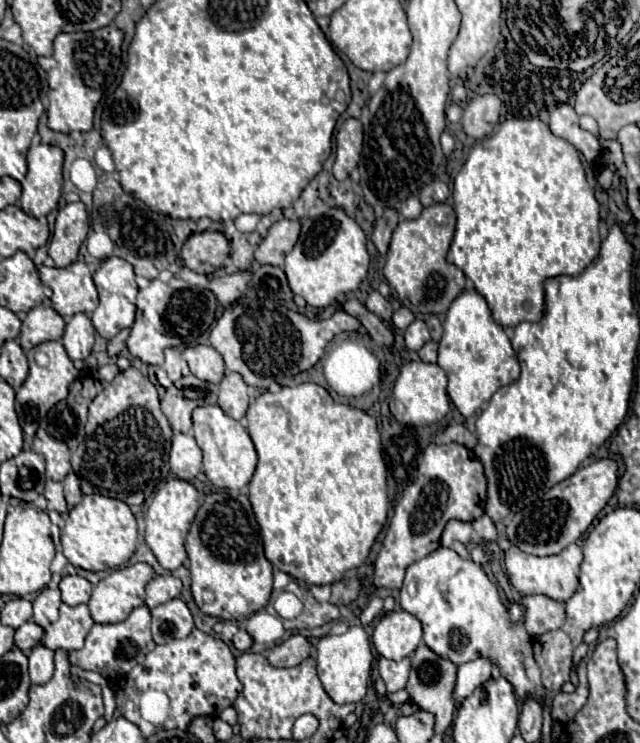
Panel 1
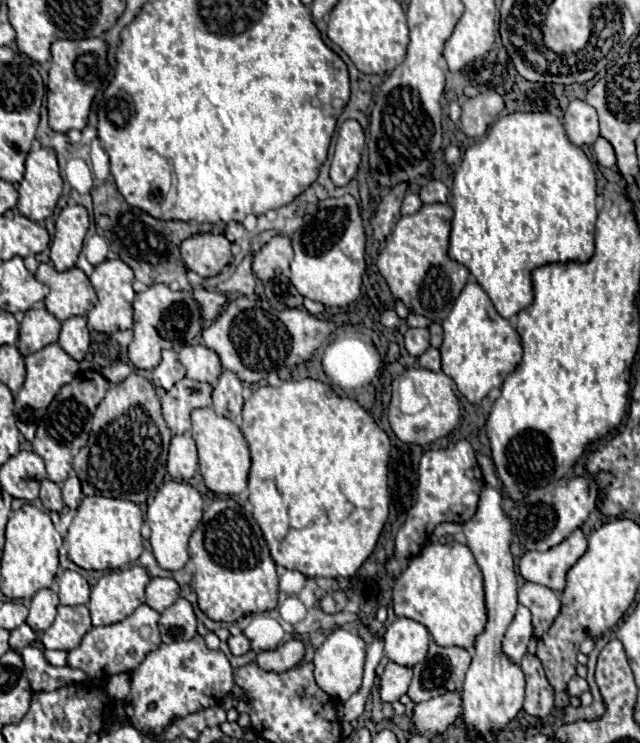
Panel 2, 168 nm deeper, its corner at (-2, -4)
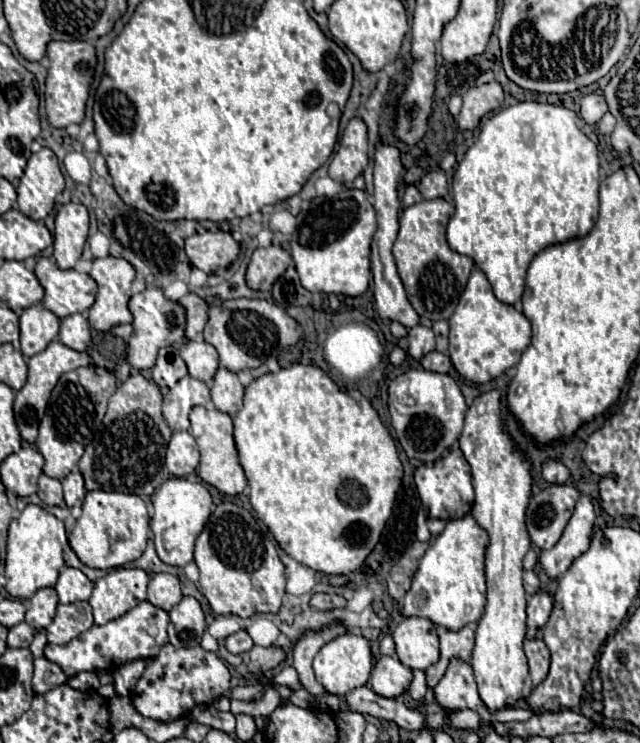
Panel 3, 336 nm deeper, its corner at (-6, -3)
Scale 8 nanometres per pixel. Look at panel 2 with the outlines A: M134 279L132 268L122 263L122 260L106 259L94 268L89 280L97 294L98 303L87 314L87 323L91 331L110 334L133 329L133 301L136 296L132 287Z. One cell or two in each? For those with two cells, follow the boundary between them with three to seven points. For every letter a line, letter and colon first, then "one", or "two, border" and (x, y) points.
A: one

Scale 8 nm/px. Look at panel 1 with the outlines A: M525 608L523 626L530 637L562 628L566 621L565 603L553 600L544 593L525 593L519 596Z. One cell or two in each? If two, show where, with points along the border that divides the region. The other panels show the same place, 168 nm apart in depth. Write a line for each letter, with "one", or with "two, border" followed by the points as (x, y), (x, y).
A: one

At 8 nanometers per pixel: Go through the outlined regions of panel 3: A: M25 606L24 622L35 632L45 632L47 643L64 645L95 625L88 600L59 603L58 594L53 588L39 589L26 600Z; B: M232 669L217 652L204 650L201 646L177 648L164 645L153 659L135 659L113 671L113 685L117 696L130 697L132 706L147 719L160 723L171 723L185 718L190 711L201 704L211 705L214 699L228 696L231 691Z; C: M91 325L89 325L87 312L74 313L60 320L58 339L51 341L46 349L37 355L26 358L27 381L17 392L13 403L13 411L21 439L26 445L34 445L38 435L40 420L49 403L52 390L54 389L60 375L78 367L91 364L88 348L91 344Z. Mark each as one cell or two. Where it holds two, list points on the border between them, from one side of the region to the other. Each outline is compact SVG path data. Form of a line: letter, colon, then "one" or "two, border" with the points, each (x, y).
A: two, border (59, 603), (55, 607), (54, 616), (44, 629), (45, 631)
B: two, border (149, 660), (135, 682), (130, 696)
C: two, border (57, 339), (75, 350), (87, 352)

